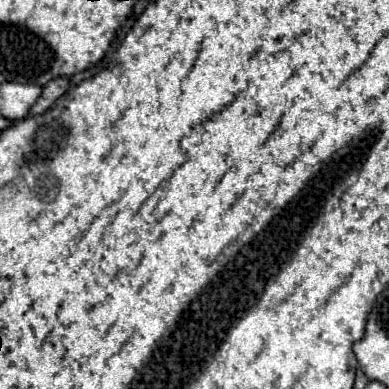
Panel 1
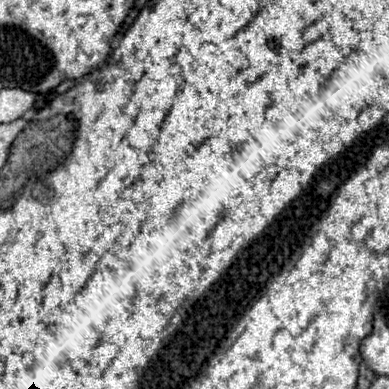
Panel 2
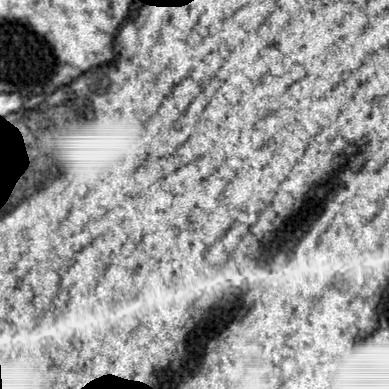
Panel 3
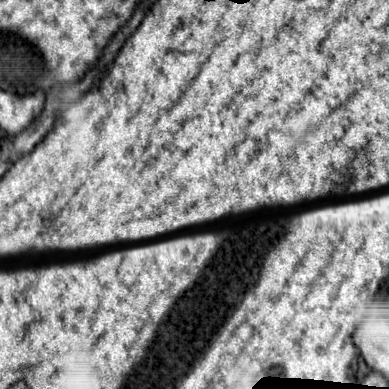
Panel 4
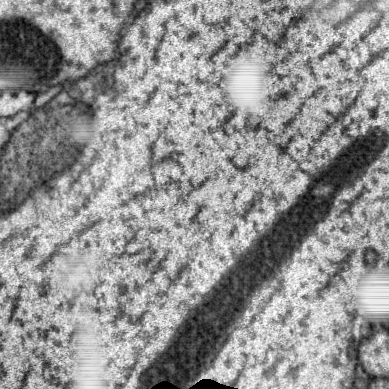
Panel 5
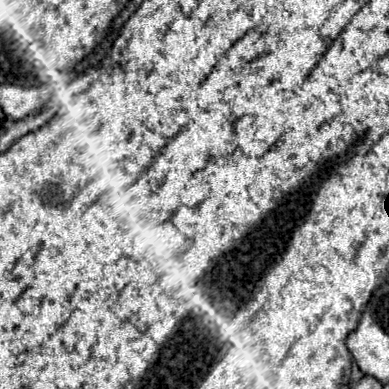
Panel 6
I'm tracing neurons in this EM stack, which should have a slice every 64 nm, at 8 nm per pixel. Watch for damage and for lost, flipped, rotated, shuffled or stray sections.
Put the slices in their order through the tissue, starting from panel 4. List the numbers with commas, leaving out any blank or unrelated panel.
4, 6, 1, 2, 5, 3

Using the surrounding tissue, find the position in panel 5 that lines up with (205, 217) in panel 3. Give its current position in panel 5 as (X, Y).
(211, 216)

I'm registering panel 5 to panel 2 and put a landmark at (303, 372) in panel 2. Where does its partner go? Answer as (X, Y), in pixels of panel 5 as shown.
(299, 375)

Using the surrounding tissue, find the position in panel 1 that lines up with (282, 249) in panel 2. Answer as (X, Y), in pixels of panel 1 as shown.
(278, 252)

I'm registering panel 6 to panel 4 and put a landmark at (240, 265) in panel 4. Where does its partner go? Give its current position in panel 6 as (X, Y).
(234, 283)

